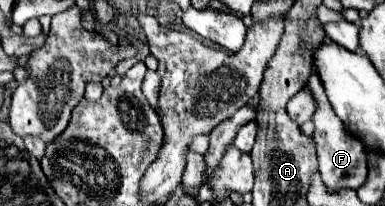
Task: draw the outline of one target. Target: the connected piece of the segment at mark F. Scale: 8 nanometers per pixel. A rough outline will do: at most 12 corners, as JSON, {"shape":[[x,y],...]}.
{"shape":[[320,75],[306,87],[318,169],[330,189],[358,189],[368,157],[358,137],[336,117]]}

